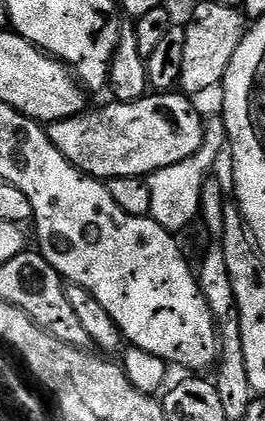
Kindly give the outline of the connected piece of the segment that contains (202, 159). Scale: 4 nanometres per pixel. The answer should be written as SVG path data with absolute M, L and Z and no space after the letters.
M209 121L204 127L204 143L198 152L194 152L194 156L190 156L186 160L182 160L182 164L170 164L170 168L162 168L158 172L148 175L146 181L150 188L150 216L162 228L173 232L184 230L192 221L197 221L200 214L200 196L204 190L205 182L209 181L212 169L216 166L216 161L220 158L220 153L225 153L226 150L226 135L224 132L223 121Z

